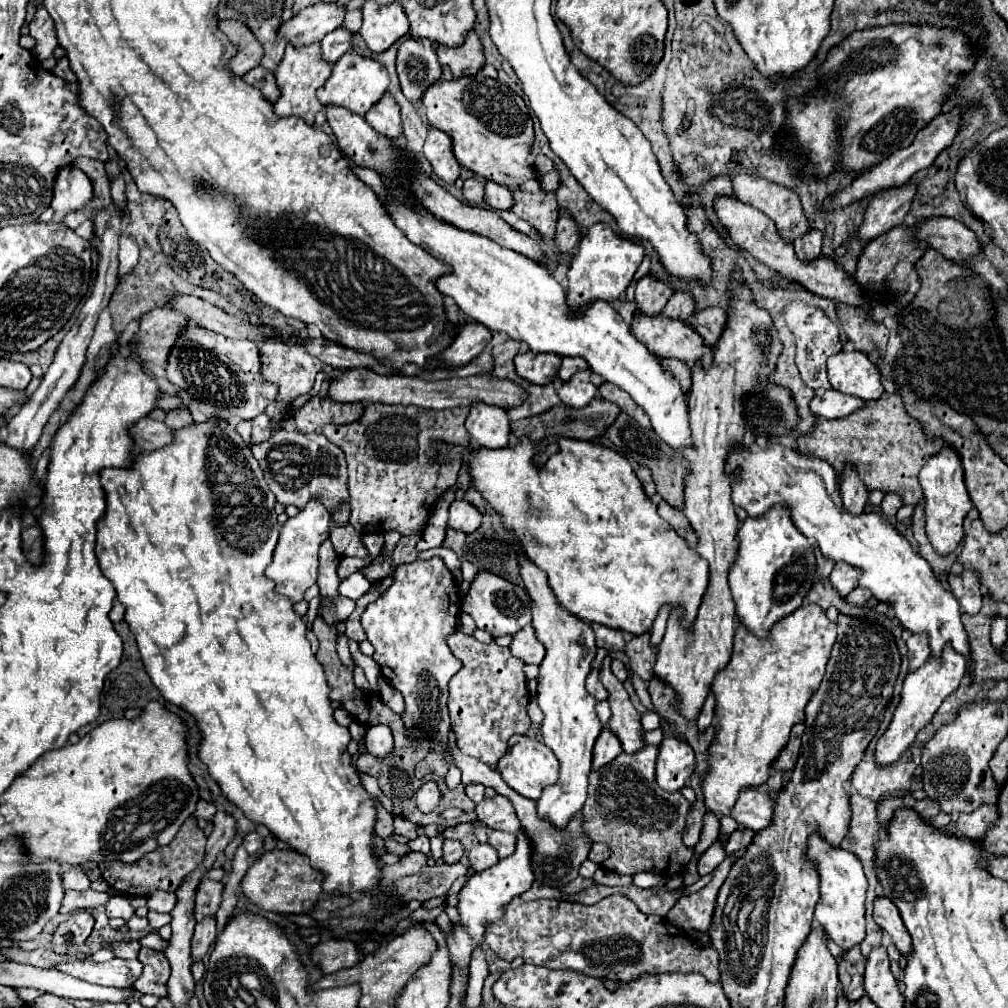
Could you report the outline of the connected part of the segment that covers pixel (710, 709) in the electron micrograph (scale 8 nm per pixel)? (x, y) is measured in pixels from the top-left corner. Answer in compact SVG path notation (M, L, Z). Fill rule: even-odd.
M710 689L709 695L703 705L702 711L697 720L697 726L699 732L705 731L709 726L711 726L714 719L714 708L715 708L715 697Z

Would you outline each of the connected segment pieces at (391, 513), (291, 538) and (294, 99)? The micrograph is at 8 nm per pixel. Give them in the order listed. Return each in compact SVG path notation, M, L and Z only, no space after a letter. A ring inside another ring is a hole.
M367 404L363 416L357 422L353 422L349 426L333 426L333 424L327 424L327 426L321 428L323 436L329 442L337 444L345 452L345 456L347 456L347 466L349 466L349 494L351 494L351 518L349 518L349 522L351 522L351 526L359 534L373 534L373 532L385 534L385 532L391 532L391 530L399 532L401 536L419 536L419 534L423 534L425 524L429 520L429 514L431 514L435 502L439 500L439 496L443 494L443 486L445 486L445 490L451 488L455 484L455 480L457 480L459 470L461 470L461 460L451 460L451 462L445 462L445 464L437 464L435 462L433 442L435 440L445 440L445 442L469 446L469 436L467 436L467 430L465 430L465 418L467 418L467 414L469 414L469 406L457 406L457 408L451 408L451 410L427 410L427 408L419 408L419 406L391 406L391 404L377 404L375 406L375 404Z
M311 500L295 518L289 518L281 528L273 560L265 572L271 580L275 580L275 592L287 596L293 604L303 600L305 590L317 582L317 552L321 542L329 538L329 524L331 514L327 512L327 508L321 502Z
M311 44L311 46L301 46L301 48L295 48L295 46L287 46L285 50L285 56L275 72L275 80L277 80L277 86L279 86L279 92L281 92L281 98L273 104L273 110L277 116L299 116L303 118L309 126L313 126L313 120L315 120L315 114L323 108L315 96L317 88L325 84L325 80L329 78L331 74L331 66L329 64L323 64L321 60L321 50L319 50L319 44Z

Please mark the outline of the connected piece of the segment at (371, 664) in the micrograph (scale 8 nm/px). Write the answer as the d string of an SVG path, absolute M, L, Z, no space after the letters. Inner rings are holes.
M348 638L348 645L351 656L353 657L356 665L361 667L365 673L365 676L370 684L370 689L376 694L380 695L377 687L377 679L381 674L379 665L375 662L372 656L366 656L359 650L359 644Z

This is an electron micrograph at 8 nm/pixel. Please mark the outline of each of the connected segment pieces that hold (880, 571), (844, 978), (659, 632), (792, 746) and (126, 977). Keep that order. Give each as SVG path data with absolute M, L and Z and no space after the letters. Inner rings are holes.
M751 444L749 450L741 446L729 456L729 468L735 466L741 466L743 470L741 482L733 484L735 506L745 508L751 518L767 514L767 510L777 504L785 506L791 512L795 528L807 538L813 538L825 556L861 570L859 586L871 590L875 600L887 604L907 632L927 634L933 658L941 658L945 644L951 644L955 652L961 652L969 666L969 680L973 680L973 656L955 596L933 578L927 560L915 554L911 544L879 514L865 512L861 516L849 516L843 512L837 474L825 460L807 458L801 452L779 444L767 444L765 448Z
M851 948L849 952L843 952L841 960L839 960L839 982L841 982L841 990L843 996L847 1000L861 998L863 992L863 970L865 970L865 958L861 954L859 948Z
M668 604L663 605L656 619L654 620L653 628L651 632L651 638L650 638L651 644L653 644L653 646L658 646L661 643L661 640L666 631L666 623L670 611L671 608Z
M795 724L793 726L787 746L779 752L779 756L773 762L773 768L775 770L787 772L787 770L791 770L795 766L797 756L799 756L799 748L801 748L801 736L803 736L803 732L805 732L805 724Z
M113 958L103 964L77 960L77 962L61 962L57 964L57 970L93 984L125 988L135 984L135 980L143 972L143 964L139 960L123 960L123 958Z

